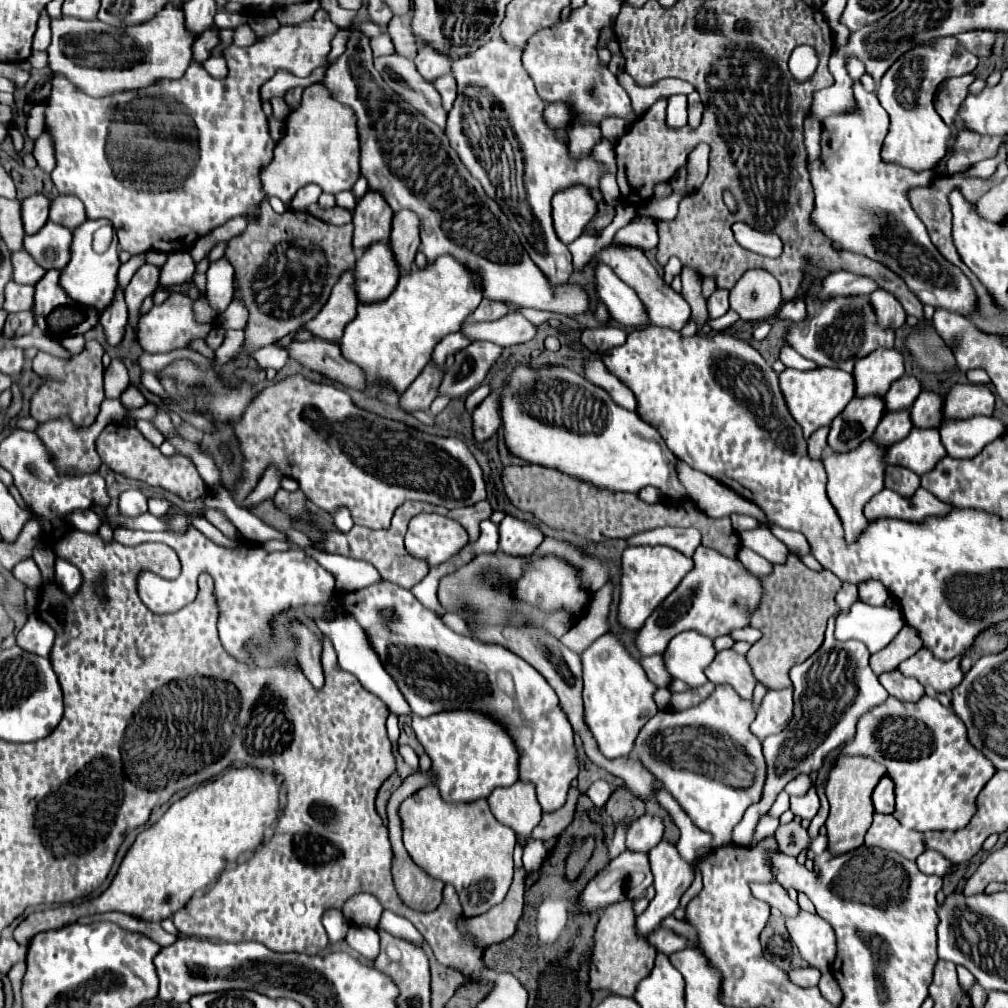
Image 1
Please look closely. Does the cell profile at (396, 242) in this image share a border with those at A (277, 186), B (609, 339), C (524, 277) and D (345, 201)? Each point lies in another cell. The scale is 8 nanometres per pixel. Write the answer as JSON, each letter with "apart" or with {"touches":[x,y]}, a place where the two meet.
{"A":"apart","B":"apart","C":{"touches":[416,220]},"D":"apart"}

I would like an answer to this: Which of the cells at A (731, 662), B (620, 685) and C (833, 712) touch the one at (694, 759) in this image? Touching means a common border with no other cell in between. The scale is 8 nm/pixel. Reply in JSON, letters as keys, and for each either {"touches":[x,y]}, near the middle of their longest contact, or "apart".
{"A":{"touches":[734,690]},"B":{"touches":[640,729]},"C":{"touches":[760,790]}}

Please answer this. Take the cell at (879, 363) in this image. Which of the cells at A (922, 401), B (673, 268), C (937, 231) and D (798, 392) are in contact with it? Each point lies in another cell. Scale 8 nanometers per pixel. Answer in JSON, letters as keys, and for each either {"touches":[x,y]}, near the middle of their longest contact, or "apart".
{"A":"apart","B":"apart","C":"apart","D":{"touches":[853,381]}}

